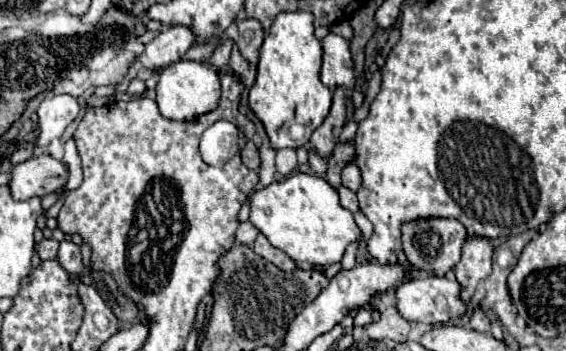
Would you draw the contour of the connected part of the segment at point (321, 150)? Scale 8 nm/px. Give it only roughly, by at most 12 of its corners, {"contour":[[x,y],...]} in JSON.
{"contour":[[345,88],[333,90],[327,118],[311,136],[311,150],[331,156],[345,126]]}

